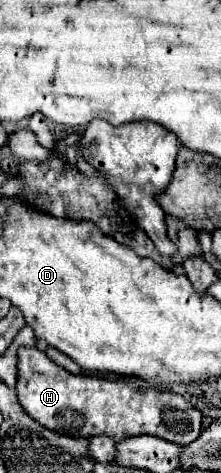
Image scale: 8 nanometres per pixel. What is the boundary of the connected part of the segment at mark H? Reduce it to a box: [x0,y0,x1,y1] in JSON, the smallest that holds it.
[17,347,201,445]

